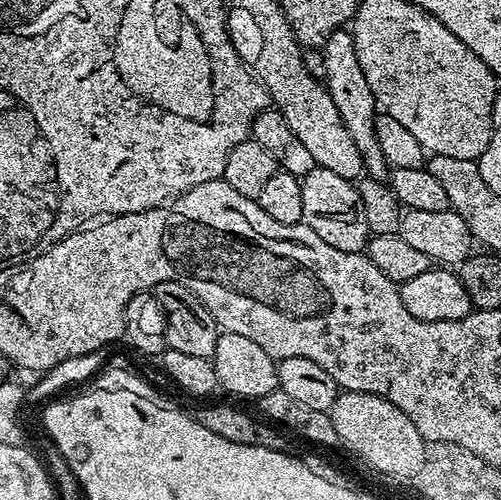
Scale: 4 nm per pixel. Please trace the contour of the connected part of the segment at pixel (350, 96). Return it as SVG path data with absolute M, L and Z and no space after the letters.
M352 30L333 31L331 37L327 37L325 46L320 48L319 55L321 67L325 70L324 85L331 93L331 101L335 101L335 109L339 109L339 117L343 117L347 131L355 140L355 149L359 149L363 157L364 174L371 179L388 180L391 168L383 157L383 149L379 149L379 137L375 137L375 121L379 108L375 101L375 93L371 93L371 85L359 65L359 53L355 53Z

